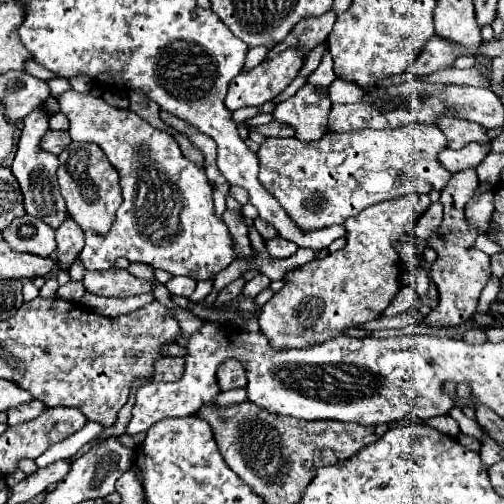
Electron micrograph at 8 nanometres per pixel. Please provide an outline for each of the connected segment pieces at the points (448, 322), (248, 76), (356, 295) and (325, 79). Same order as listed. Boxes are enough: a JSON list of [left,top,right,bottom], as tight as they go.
[[424,169,490,327],[224,49,306,111],[258,195,430,349],[306,53,336,87]]

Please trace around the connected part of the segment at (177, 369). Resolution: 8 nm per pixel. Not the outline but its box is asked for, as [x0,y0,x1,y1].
[154,357,184,381]

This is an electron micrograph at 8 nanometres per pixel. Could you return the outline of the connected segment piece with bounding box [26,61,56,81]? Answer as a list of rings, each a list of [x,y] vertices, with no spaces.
[[[30,61],[28,65],[26,65],[26,71],[30,73],[30,75],[34,75],[34,77],[38,77],[38,79],[54,79],[56,77],[56,73],[50,73],[50,71],[46,71],[42,65],[38,65],[38,63],[34,63],[34,61]]]

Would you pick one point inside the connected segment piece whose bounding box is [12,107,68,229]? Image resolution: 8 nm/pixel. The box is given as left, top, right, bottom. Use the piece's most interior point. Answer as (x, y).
(35, 170)

